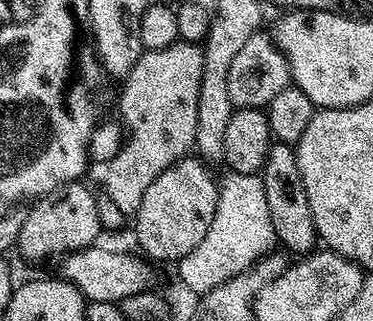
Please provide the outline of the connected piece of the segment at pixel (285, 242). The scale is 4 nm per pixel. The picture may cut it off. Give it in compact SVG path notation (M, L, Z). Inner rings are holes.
M272 142L261 178L265 185L265 201L269 201L269 217L273 221L278 246L292 256L295 254L295 257L311 254L317 247L313 212L309 209L309 197L305 194L305 181L301 181L301 169L297 169L297 157L292 144Z

